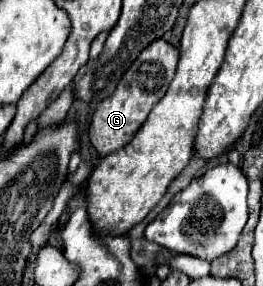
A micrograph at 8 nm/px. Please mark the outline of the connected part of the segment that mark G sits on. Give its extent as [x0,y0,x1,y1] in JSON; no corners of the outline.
[89,38,179,156]

